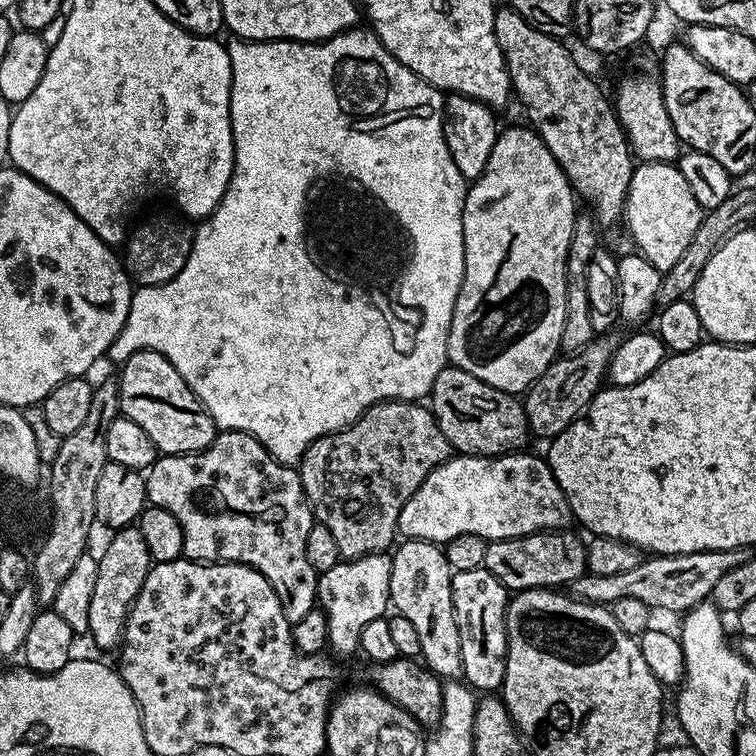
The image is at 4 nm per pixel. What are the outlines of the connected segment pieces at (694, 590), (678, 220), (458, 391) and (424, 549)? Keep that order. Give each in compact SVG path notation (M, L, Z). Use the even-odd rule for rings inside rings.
M748 548L687 552L681 556L652 554L641 559L640 564L634 566L634 570L626 570L623 574L579 576L570 586L570 592L576 599L587 600L590 604L610 606L618 598L638 598L653 610L661 608L664 612L687 614L711 597L715 584L724 577L726 570L734 570L734 566L742 566L742 562L746 562L749 558Z
M640 162L633 167L622 220L628 223L629 234L640 247L637 248L639 255L645 256L661 274L668 272L670 266L682 258L704 213L705 209L700 207L698 198L690 194L690 186L675 163Z
M446 366L434 378L430 407L442 434L446 434L457 453L465 456L516 454L530 440L524 405L513 393L498 390L455 366Z
M405 539L403 543L400 549L397 547L391 553L391 607L414 626L421 647L419 659L428 671L441 678L459 677L462 673L462 642L452 601L452 568L446 562L441 545L431 544L429 540Z

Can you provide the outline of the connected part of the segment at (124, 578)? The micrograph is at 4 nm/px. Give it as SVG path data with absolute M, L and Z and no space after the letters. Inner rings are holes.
M139 527L117 528L109 536L112 537L109 538L104 553L99 553L96 561L98 582L94 585L94 594L90 598L87 635L92 636L98 647L115 649L124 635L128 610L138 598L154 562L150 558L150 550L146 550L146 542L142 539Z

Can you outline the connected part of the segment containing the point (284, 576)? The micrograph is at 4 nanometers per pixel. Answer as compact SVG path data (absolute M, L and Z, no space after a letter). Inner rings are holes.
M224 430L212 439L212 444L206 446L206 450L202 450L201 452L187 452L181 456L161 455L152 463L151 468L147 469L146 483L148 485L148 504L161 508L162 510L170 510L170 514L174 514L174 518L178 518L178 526L182 526L184 556L187 557L187 559L197 562L248 564L254 570L258 570L270 582L274 594L278 594L278 602L282 606L282 614L286 614L286 618L291 625L305 618L306 614L309 614L312 608L317 607L316 577L318 574L314 570L314 566L310 566L310 558L306 558L306 534L310 534L314 523L312 507L308 504L306 494L302 490L299 471L297 471L295 467L278 463L276 459L264 449L262 442L258 442L258 438L254 438L245 432L230 432Z

